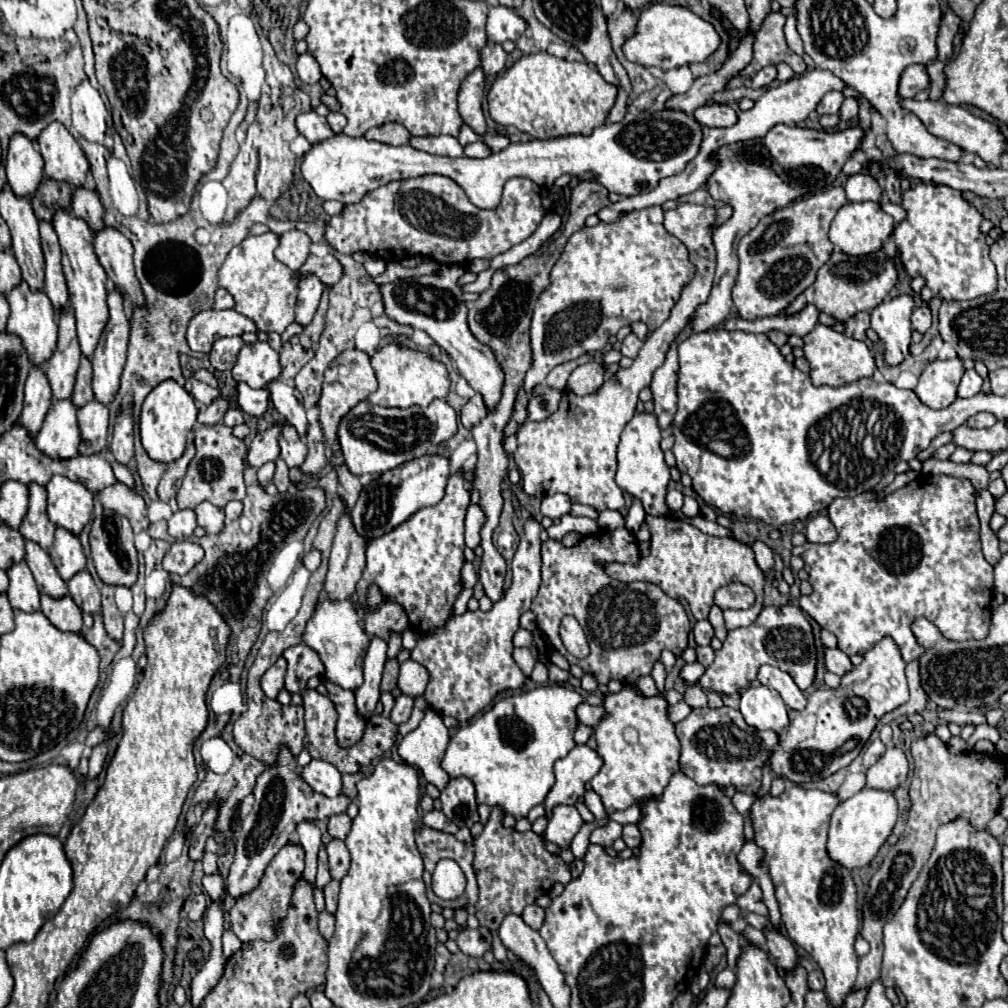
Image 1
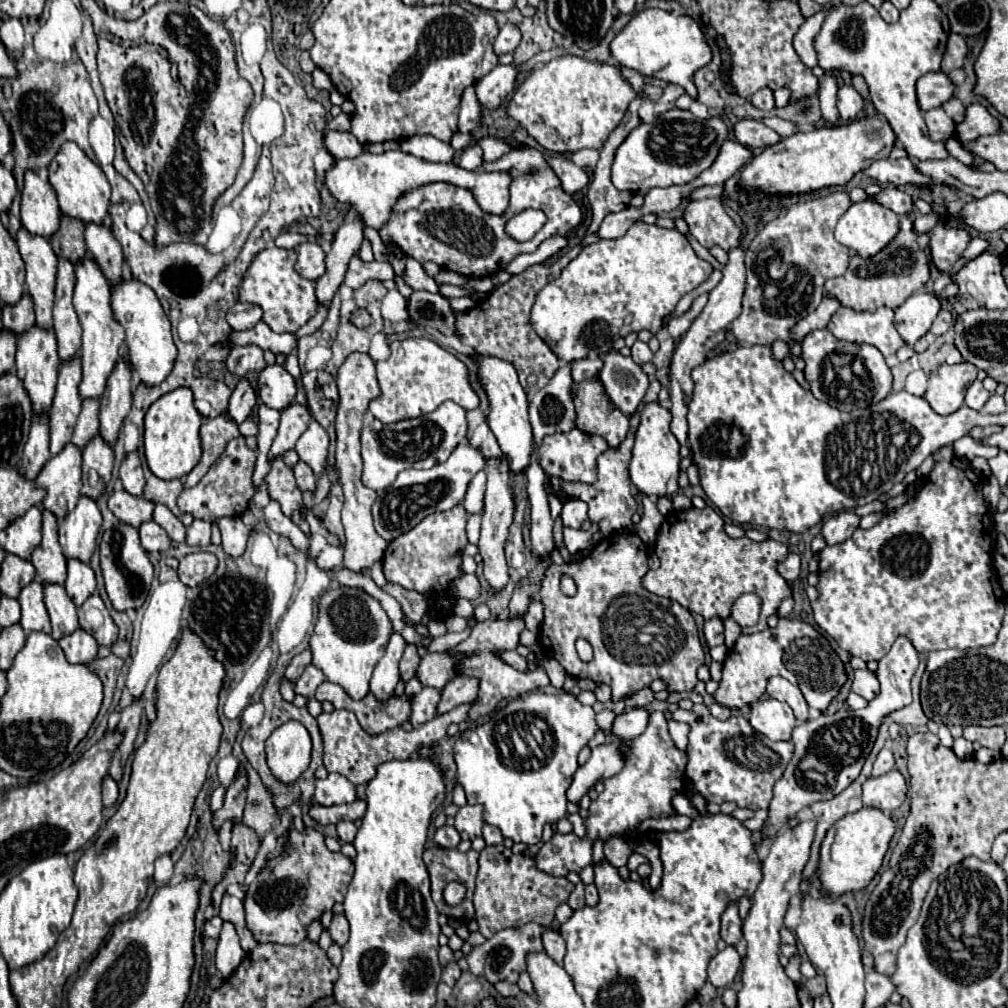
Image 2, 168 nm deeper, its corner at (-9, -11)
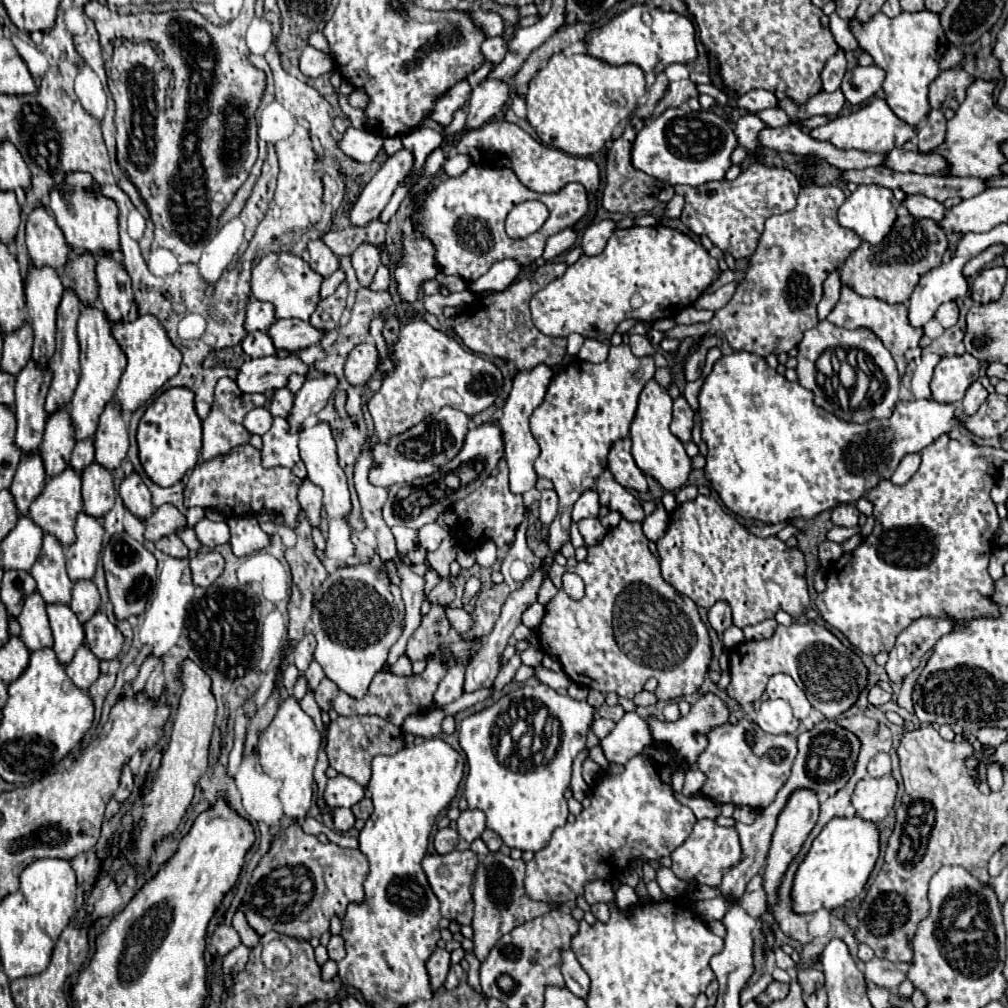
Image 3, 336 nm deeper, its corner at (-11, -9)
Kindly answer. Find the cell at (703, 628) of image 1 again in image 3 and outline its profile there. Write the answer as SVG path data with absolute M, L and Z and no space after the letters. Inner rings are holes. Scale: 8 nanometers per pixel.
M717 601L711 609L709 609L709 623L711 627L721 635L727 627L731 627L731 607L727 601Z

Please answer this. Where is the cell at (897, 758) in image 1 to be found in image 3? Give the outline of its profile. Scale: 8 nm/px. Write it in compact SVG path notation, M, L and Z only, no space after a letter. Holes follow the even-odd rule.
M891 775L881 779L865 777L855 785L851 803L861 819L879 823L893 809L895 795L897 795L897 781Z

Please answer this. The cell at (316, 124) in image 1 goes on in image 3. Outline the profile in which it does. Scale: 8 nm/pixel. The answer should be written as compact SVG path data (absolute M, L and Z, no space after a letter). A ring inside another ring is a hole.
M349 127L339 145L341 145L343 153L349 155L351 159L355 159L359 163L371 163L377 157L379 149L383 147L383 139L367 129Z

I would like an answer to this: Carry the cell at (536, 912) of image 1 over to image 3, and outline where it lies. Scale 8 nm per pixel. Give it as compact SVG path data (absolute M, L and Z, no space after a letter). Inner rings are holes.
M573 951L571 953L563 953L563 977L565 977L565 985L567 989L581 999L587 999L589 993L589 977L583 971L583 967L579 965L579 961L575 959Z

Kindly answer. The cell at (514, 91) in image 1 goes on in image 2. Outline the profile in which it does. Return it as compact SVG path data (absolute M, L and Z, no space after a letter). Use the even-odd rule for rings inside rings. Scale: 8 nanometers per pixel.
M563 55L545 63L543 69L531 71L529 77L517 87L507 105L507 117L517 121L527 133L549 153L573 153L579 149L601 149L607 135L623 119L627 105L637 97L633 87L621 77L619 69L609 63L593 63L573 55Z

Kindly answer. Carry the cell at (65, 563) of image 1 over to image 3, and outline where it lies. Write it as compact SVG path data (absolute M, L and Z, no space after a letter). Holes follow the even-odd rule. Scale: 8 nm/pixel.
M77 581L73 585L71 611L77 615L79 623L87 623L99 611L99 591L93 581Z

